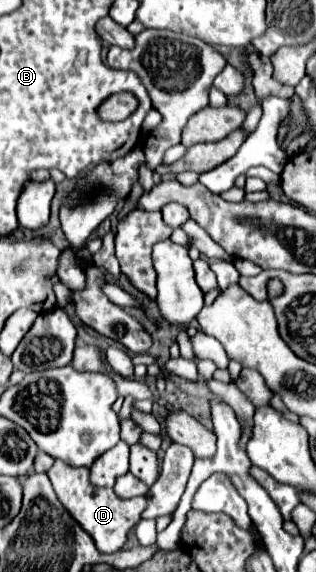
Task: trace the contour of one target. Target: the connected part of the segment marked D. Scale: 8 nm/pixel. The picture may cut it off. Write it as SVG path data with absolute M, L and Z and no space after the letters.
M60 459L54 461L54 465L48 471L48 477L58 495L58 501L66 507L66 511L70 511L70 515L80 523L80 527L94 539L94 545L100 553L114 553L122 549L128 531L138 523L146 507L146 497L120 499L112 489L96 489L88 481L86 467L76 469L76 467L70 467L68 463L62 463Z

